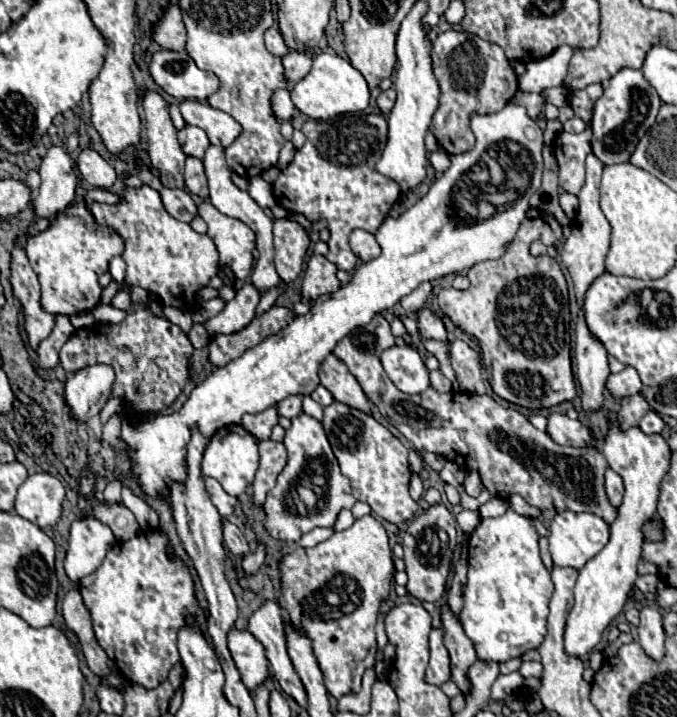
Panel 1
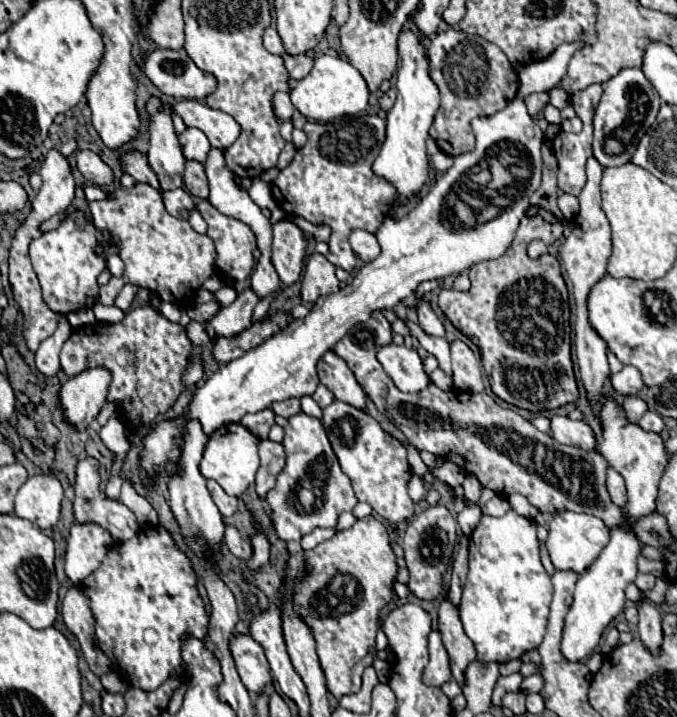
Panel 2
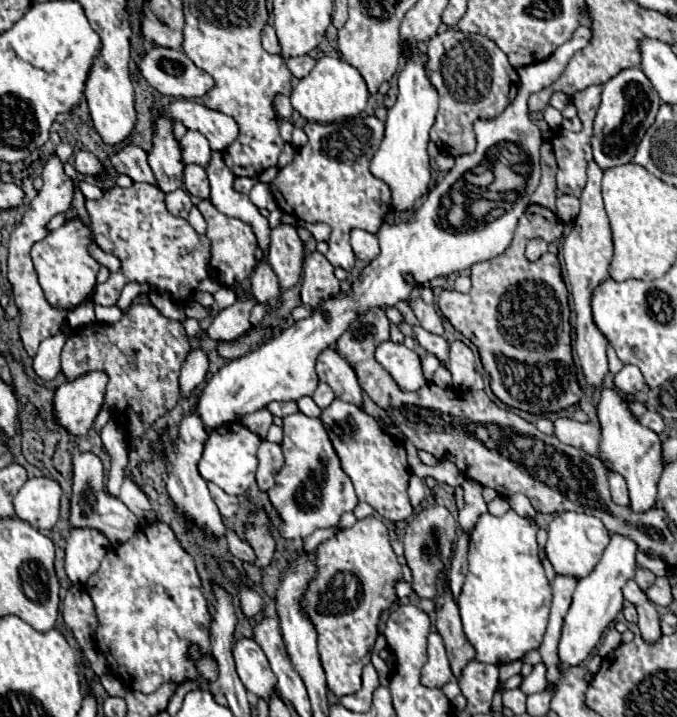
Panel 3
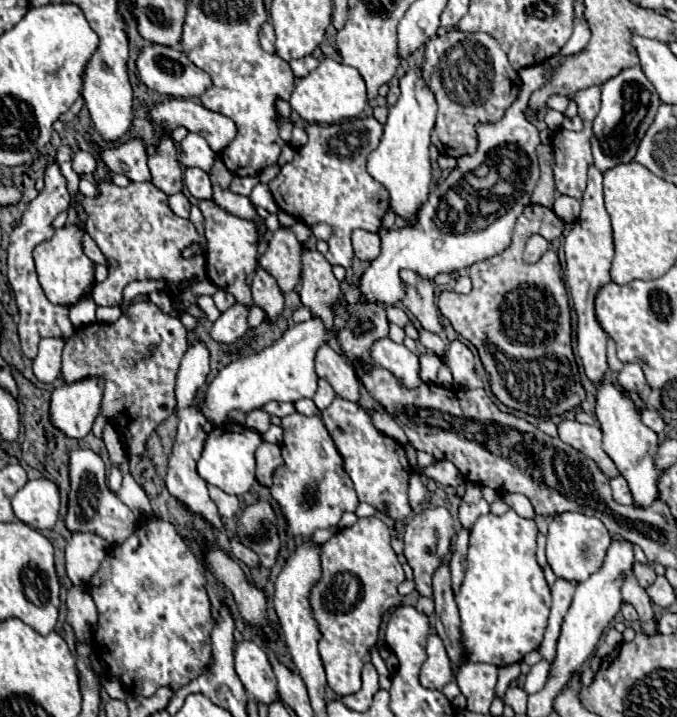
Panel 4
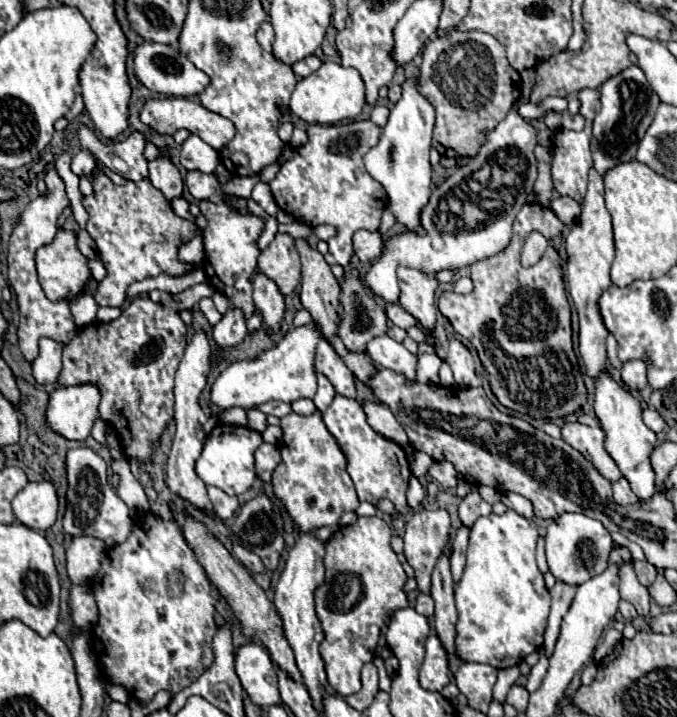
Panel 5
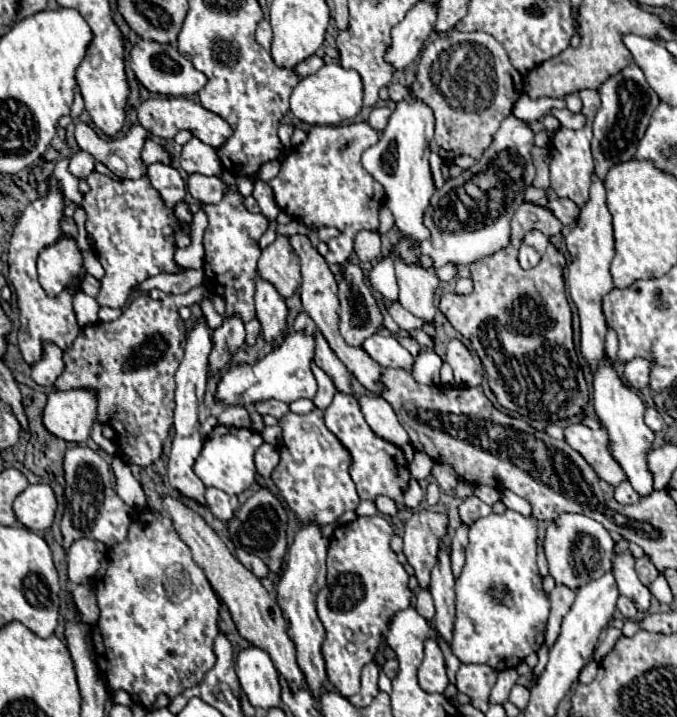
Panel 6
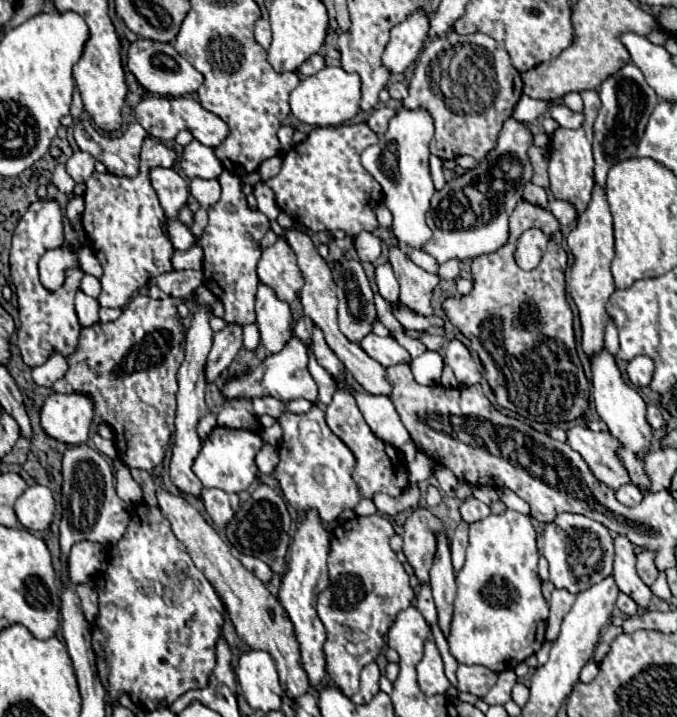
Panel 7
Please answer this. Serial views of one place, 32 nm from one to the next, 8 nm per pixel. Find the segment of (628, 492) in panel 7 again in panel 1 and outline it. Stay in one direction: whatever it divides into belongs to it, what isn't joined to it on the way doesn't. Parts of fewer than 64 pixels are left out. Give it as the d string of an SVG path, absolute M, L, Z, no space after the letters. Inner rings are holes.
M612 468L606 470L606 492L608 492L608 498L610 498L612 506L620 506L622 504L624 482L620 480L620 474L612 472Z

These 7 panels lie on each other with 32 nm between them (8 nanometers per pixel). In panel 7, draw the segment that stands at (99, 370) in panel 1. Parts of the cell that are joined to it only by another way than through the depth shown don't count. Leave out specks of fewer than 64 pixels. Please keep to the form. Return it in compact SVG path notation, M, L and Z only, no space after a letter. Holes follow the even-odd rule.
M50 394L40 408L42 430L64 444L82 444L88 438L94 410L88 396Z

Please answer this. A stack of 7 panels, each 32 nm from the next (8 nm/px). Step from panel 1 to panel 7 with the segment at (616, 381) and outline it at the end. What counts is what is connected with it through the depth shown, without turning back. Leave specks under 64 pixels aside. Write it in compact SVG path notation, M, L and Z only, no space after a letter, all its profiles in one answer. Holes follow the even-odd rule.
M636 356L626 368L626 376L638 388L650 386L654 376L654 360L648 356Z

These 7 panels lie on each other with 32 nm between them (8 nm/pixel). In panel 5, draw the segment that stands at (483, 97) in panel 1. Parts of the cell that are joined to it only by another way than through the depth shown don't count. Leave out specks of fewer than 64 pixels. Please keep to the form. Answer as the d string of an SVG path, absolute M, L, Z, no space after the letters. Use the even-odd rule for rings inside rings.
M452 30L452 36L448 32L436 40L430 40L422 50L422 64L420 64L420 76L416 82L418 92L428 98L428 102L436 110L436 126L434 126L434 138L432 148L440 152L440 156L476 156L486 144L486 134L492 132L500 120L504 120L514 106L514 102L522 94L522 78L520 74L510 66L504 46L486 32L460 32Z

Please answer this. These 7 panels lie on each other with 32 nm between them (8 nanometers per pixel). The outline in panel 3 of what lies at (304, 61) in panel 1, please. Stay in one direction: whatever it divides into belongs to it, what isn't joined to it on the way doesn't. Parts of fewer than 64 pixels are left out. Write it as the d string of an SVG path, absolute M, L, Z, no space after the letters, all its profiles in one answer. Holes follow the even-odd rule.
M298 56L298 58L292 58L292 60L286 60L292 76L296 78L304 78L310 74L310 70L316 66L316 60L312 56Z

